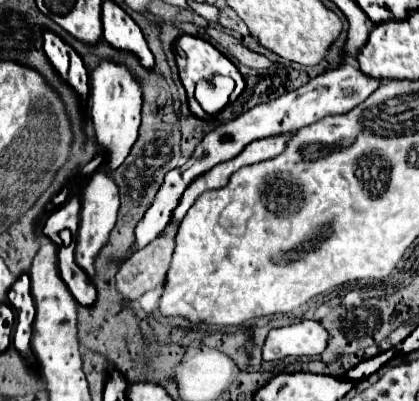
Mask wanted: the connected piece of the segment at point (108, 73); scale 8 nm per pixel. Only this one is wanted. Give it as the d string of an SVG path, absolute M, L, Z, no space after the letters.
M100 59L100 63L90 73L90 117L94 123L94 133L98 145L108 153L108 163L104 169L116 169L126 159L130 147L138 137L140 111L142 111L142 87L132 71L124 63L110 59Z

